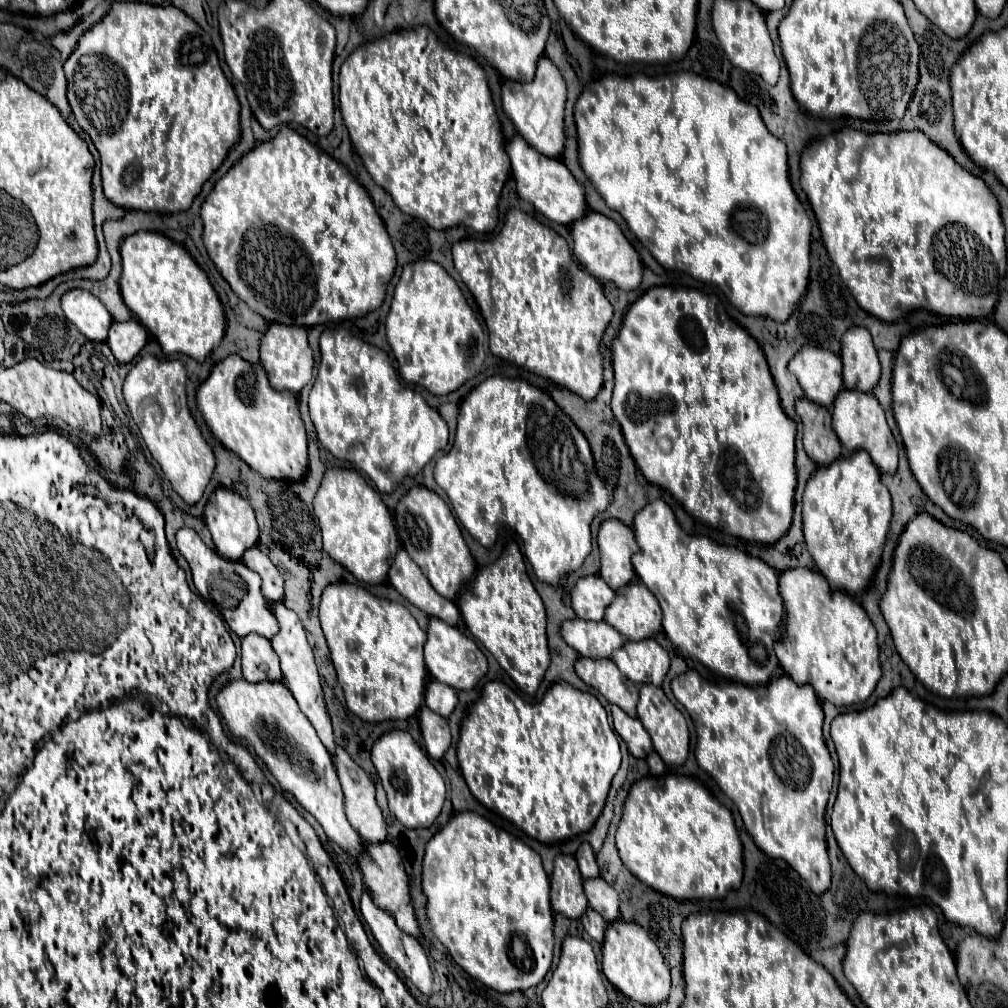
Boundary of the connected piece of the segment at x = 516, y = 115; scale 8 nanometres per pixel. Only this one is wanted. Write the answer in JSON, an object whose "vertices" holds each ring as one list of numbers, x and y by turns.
{"vertices":[[542,56,538,60,538,70,532,82,514,82,506,80,502,84,502,106,508,118,514,122,518,134,530,142,540,154,548,158,560,158,566,148,566,132,564,132,564,102,566,102,566,82,560,70,550,62,550,58]]}

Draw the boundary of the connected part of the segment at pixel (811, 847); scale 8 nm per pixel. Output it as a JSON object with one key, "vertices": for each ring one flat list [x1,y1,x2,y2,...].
{"vertices":[[690,670,672,680,672,692,694,720,698,734,696,760,700,768,704,768,716,780,728,798,736,800,738,812,754,844,766,856,788,862,808,882,814,894,824,894,830,888,824,812,832,788,834,764,822,736,824,712,814,688,808,684,798,686,786,674,770,680,764,686,744,686,738,682,712,684,698,672]]}

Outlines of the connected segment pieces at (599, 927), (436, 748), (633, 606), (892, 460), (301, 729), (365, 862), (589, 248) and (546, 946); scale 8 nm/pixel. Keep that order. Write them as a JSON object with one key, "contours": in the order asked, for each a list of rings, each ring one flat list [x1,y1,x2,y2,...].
{"contours":[[[588,908,580,920,582,920,584,930,586,930,596,942,602,942,602,940,604,940,604,932,606,932,606,928,608,928,608,922,606,922,596,910]],[[430,708,420,710,420,730,424,736,424,746,430,758,442,760,446,750,450,748,450,728,448,720,434,714]],[[630,582,616,592,614,602,606,608,606,622,628,640,642,640,662,628,662,610,642,582]],[[842,390,832,408,832,428,846,450,866,450,870,460,884,474,894,474,898,468,898,446,888,428,884,410,872,394,862,394,858,390]],[[234,680,218,692,216,704,230,732,254,748,254,752,278,780,280,788,292,792,294,798,320,822,326,836,350,858,358,860,364,854,364,840,350,826,344,814,344,794,332,758,326,754,326,748,322,746,310,720,300,712,290,690,276,682,250,684,246,680]],[[366,844,366,854,364,854,364,858,358,860,358,866,360,866,362,878,364,878,364,886,370,890,370,894,374,894,374,898,378,898,378,904,384,906,384,910,388,910,390,914,394,914,398,926,406,934,414,936,420,942,422,934,420,934,416,914,414,914,412,898,410,898,410,882,404,872,402,856,398,854,398,850,392,844]],[[588,212,582,220,572,224,572,238,574,238,574,254,580,260,586,270,596,276,600,282,614,282,622,290,636,290,642,280,642,262,638,252,632,248,632,244,622,234,620,226,598,214]],[[458,812,450,818,450,822,436,832,428,846,426,846,426,854,424,854,424,866,422,866,422,886,424,886,424,894,428,900,428,920,432,926,432,932,436,934,436,938,448,948,448,952,452,954,454,962,468,972,472,978,480,980,484,986,508,994,514,990,526,990,532,988,536,984,540,984,544,980,544,976,550,970,552,964,552,950,554,950,554,932,552,932,552,908,550,908,550,880,542,868,540,856,528,848,524,842,520,842,518,838,514,838,514,846,512,846,512,836,506,830,496,828,492,822,488,822,486,818,482,818,476,812]]]}

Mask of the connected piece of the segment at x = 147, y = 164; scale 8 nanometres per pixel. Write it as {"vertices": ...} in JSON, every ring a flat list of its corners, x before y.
{"vertices":[[118,2,110,8,110,12,96,24,92,26,86,34,82,34,76,50,70,54,70,58,64,64,64,72,68,78,68,102,72,106,72,112,80,124,82,130,86,130,100,152,102,160,102,186,104,194,110,202,114,202,120,208,126,210,150,210,158,214,172,214,172,212,182,212,188,210,192,200,200,194,202,184,216,172,216,168,224,162,228,156,230,148,240,140,240,104,234,94,234,88,226,80,216,50,212,46,210,36,182,10,178,8,160,8,160,6,150,6,142,2]]}

